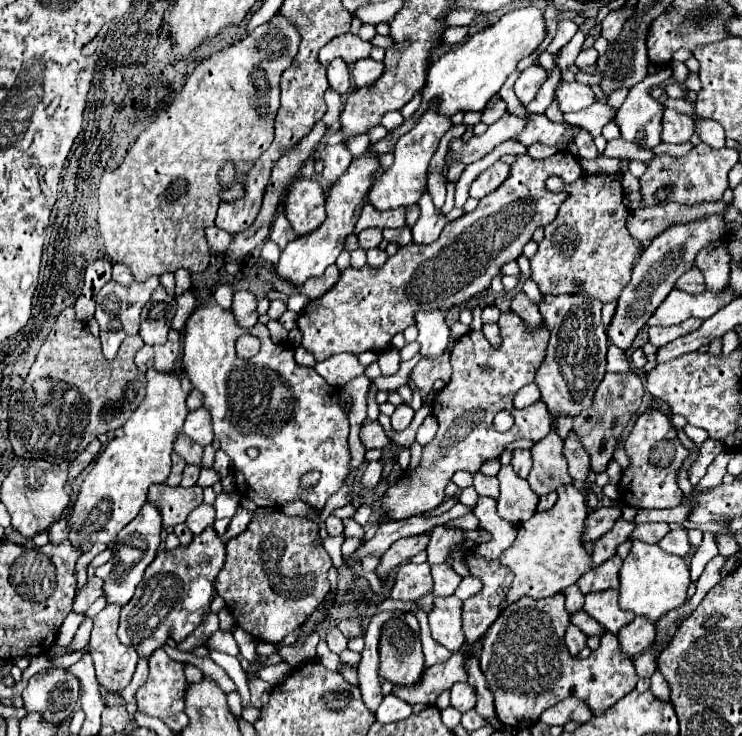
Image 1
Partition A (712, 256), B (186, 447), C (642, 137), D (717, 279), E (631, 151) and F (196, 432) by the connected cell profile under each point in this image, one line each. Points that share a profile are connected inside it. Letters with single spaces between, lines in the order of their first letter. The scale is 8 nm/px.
A D
B
C
E
F

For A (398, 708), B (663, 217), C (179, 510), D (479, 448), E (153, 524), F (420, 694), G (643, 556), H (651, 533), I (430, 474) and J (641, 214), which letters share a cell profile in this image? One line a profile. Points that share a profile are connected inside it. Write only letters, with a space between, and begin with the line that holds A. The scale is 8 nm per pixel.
A
B J
C
D I
E
F
G
H

